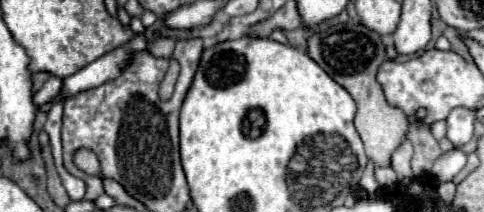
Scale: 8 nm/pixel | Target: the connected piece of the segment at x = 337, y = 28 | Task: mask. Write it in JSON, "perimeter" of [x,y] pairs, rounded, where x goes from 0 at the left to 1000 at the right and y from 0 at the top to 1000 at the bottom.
{"perimeter":[[[694,108],[686,127],[674,127],[661,156],[640,165],[636,259],[731,458],[740,495],[731,599],[748,646],[756,731],[777,778],[806,778],[810,712],[839,656],[835,637],[843,608],[843,561],[826,505],[802,486],[785,392],[777,382],[781,325],[798,278],[798,241],[785,165],[744,108]]]}

